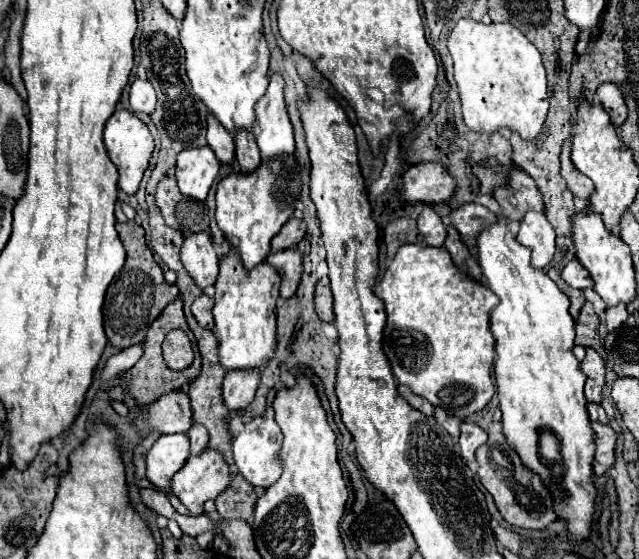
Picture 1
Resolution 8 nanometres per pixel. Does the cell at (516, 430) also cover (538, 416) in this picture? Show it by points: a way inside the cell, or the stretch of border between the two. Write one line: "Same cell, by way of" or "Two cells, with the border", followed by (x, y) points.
Same cell, by way of (527, 423)

